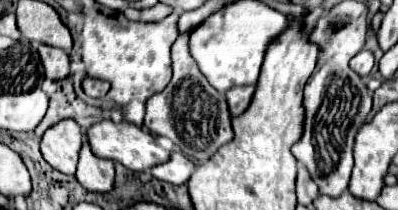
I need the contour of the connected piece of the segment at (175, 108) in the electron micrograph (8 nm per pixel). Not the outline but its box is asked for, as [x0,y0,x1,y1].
[144,34,232,162]

